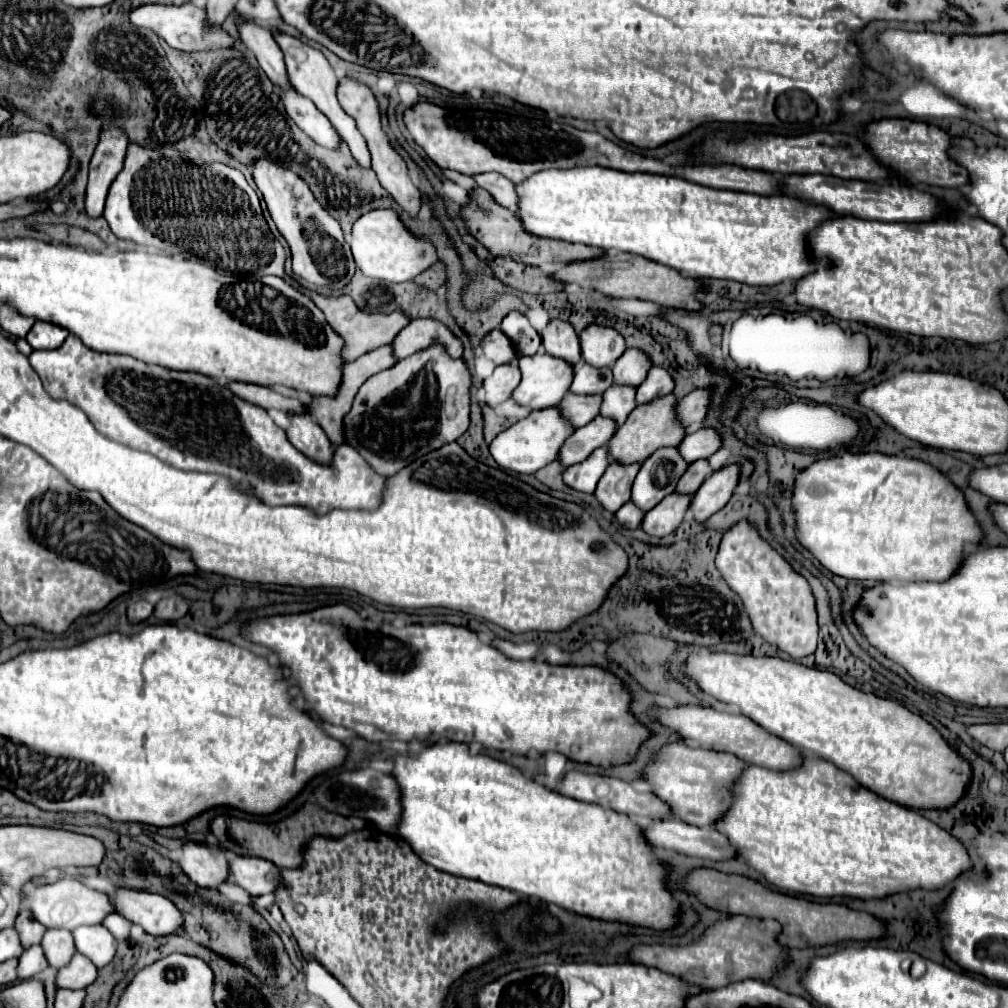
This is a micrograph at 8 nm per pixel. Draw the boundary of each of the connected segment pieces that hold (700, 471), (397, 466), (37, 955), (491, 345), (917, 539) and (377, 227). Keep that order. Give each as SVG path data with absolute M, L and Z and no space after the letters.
M700 459L700 461L694 461L688 471L682 475L682 479L678 481L678 487L676 491L678 493L690 493L694 495L698 491L698 487L714 473L714 469L708 465L706 459Z
M430 345L392 369L372 375L344 419L346 443L376 469L392 477L416 457L456 441L468 429L472 375L464 359L450 359L444 345Z
M32 945L30 949L26 949L20 955L20 963L18 963L18 977L20 979L30 979L36 973L44 971L48 967L48 959L44 957L42 945Z
M494 329L486 335L486 345L484 345L484 355L494 361L496 365L502 363L510 363L516 357L516 349L512 349L512 341L508 341L508 337L504 337L504 333L500 329Z
M844 453L840 457L820 459L812 463L806 471L798 473L796 487L794 487L794 513L796 513L796 527L798 537L806 549L814 553L814 557L834 575L846 577L846 579L858 579L858 581L946 581L946 577L952 577L956 573L956 561L960 561L960 553L966 553L966 545L980 547L984 539L984 531L974 517L974 513L968 507L968 501L964 493L936 467L930 463L910 459L910 457L898 457L898 455L884 455L884 453Z
M378 209L362 215L352 229L352 255L358 265L358 269L374 279L384 279L390 283L404 283L426 271L438 261L436 247L416 237L398 217L394 209Z

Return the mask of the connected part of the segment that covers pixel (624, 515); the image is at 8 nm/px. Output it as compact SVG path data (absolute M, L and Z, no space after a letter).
M628 501L626 505L620 507L620 511L616 511L616 519L618 519L626 529L636 529L636 527L640 527L640 521L644 519L644 511L638 509L632 501Z

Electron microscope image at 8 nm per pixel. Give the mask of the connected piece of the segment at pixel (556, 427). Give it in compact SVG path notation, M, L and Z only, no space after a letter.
M548 407L548 409L538 409L532 411L526 419L514 423L510 429L502 431L492 443L490 443L490 453L494 461L510 471L516 473L536 473L538 469L546 467L558 457L560 447L564 441L574 433L572 423L560 413L558 407Z

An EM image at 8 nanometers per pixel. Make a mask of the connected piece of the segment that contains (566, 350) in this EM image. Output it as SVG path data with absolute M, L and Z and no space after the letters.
M552 319L542 329L542 345L544 345L546 353L566 359L572 365L576 365L580 361L578 333L574 331L574 327L568 321Z

